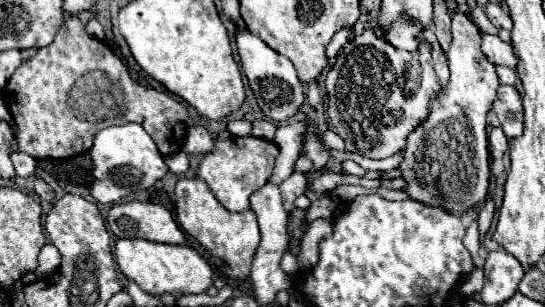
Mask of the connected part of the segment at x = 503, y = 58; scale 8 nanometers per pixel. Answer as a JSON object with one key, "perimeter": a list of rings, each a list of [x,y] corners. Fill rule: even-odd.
{"perimeter":[[[482,33],[482,53],[488,57],[490,63],[496,65],[506,65],[506,67],[516,67],[518,59],[514,57],[514,51],[508,43],[504,43],[496,35],[486,35]]]}

